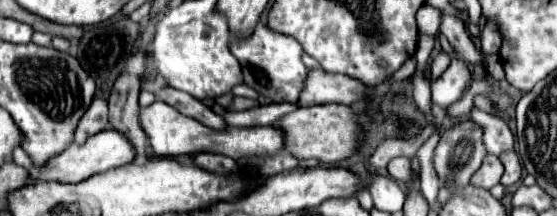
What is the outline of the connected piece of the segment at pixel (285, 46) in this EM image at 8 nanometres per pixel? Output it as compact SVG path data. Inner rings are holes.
M259 23L251 39L243 39L243 43L231 43L231 53L241 63L243 83L255 89L263 99L289 101L289 103L295 103L299 99L299 93L303 91L309 73L309 69L301 61L303 47L299 41L281 35L277 31L271 31L269 27Z

